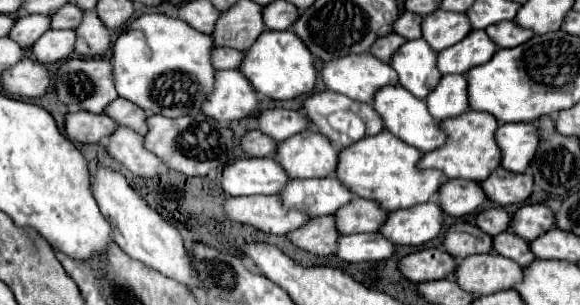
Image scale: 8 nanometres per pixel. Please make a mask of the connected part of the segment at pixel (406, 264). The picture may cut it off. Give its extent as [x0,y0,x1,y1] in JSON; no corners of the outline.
[397,249,457,283]

